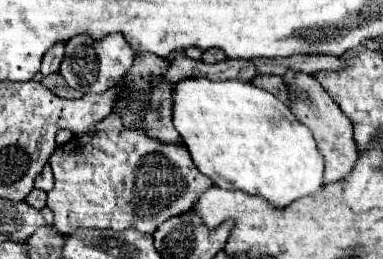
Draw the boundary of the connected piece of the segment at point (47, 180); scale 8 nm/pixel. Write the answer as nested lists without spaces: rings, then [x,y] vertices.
[[[45,164],[45,168],[41,170],[41,174],[35,178],[35,188],[41,188],[45,192],[49,192],[53,188],[53,172],[51,172],[49,164]]]

